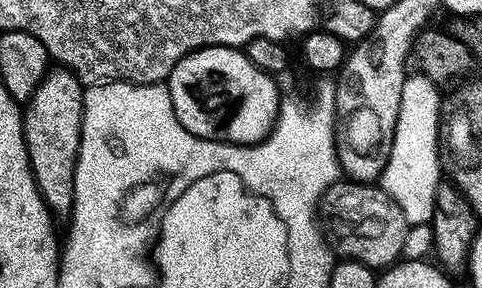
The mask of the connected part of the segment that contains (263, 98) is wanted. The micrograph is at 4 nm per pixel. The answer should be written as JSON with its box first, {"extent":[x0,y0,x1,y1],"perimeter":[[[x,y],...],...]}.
{"extent":[168,46,280,146],"perimeter":[[[205,46],[203,50],[193,50],[176,63],[168,79],[172,108],[188,132],[214,142],[233,142],[236,146],[251,146],[269,136],[278,119],[280,105],[278,86],[274,82],[277,81],[246,57],[241,49],[232,46]]]}

